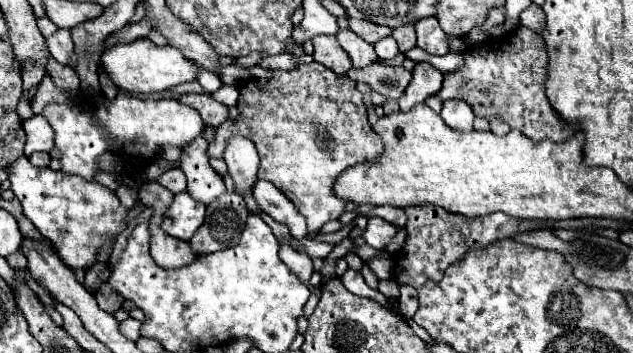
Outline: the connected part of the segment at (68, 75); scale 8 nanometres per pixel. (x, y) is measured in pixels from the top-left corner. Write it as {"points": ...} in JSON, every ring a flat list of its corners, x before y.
{"points":[[49,58,47,60,47,72,51,74,57,88,61,88,65,92,77,92,79,90,79,78,71,66,57,64,57,62,53,62,53,58]]}

